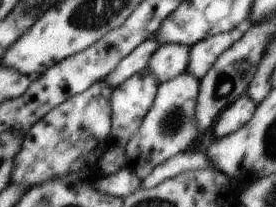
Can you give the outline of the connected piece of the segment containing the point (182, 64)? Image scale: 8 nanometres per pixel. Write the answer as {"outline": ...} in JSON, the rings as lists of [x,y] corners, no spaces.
{"outline":[[[164,43],[149,61],[148,71],[160,82],[180,76],[189,67],[189,48],[186,45]]]}

